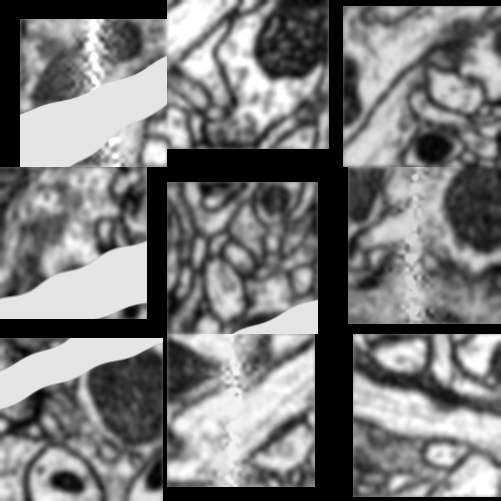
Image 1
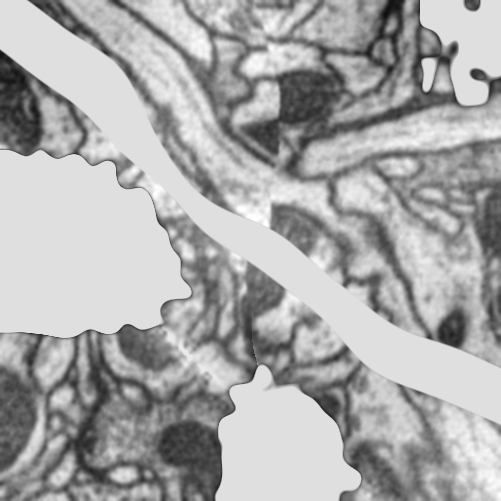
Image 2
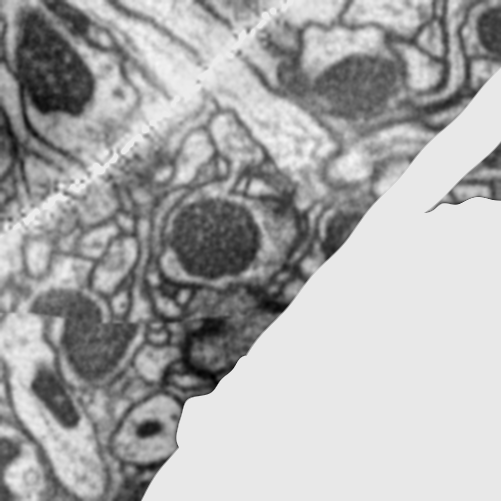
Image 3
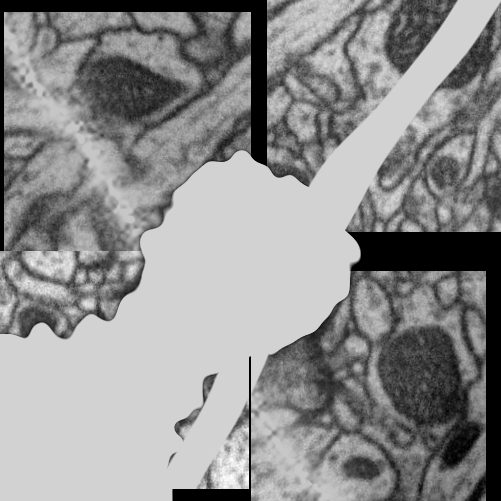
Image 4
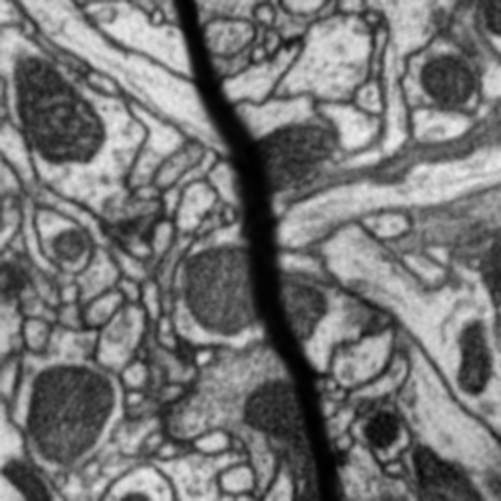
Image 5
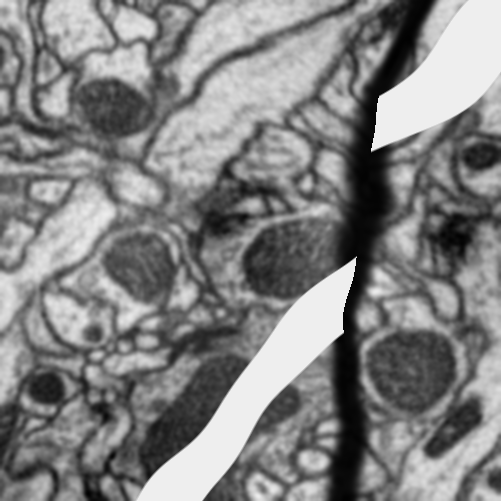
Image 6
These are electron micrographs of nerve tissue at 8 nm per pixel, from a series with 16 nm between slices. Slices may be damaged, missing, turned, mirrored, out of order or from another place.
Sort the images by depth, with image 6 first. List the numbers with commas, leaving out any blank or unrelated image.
6, 3, 5, 1, 4, 2

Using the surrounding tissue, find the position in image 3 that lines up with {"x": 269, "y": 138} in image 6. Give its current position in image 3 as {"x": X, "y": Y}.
{"x": 233, "y": 123}

